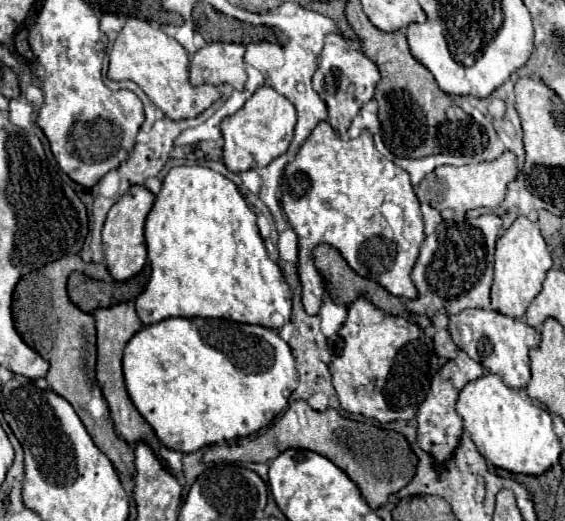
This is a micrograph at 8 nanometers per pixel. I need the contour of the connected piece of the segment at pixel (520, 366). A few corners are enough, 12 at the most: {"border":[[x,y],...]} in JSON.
{"border":[[493,309],[449,317],[459,349],[505,385],[529,383],[541,333]]}

